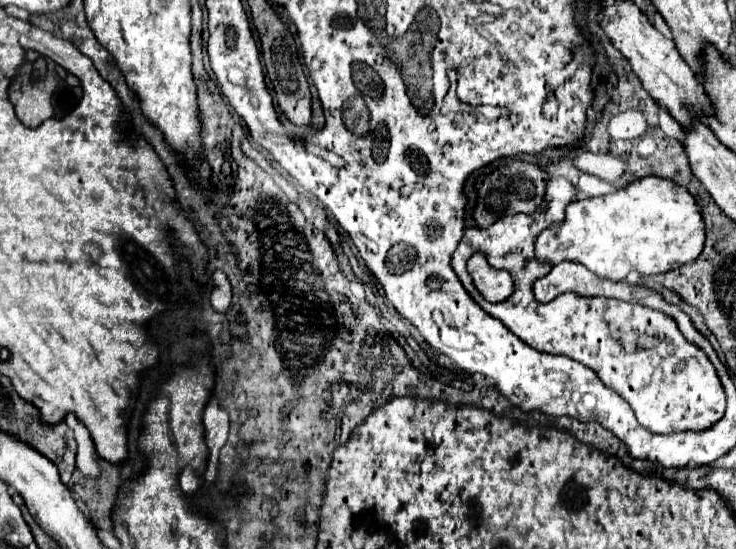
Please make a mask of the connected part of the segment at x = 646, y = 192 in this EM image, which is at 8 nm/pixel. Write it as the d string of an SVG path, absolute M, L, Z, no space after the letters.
M638 178L616 192L574 200L562 222L552 224L534 242L536 260L544 264L578 262L600 278L620 282L630 270L660 274L696 260L704 244L704 224L694 196L664 178Z

